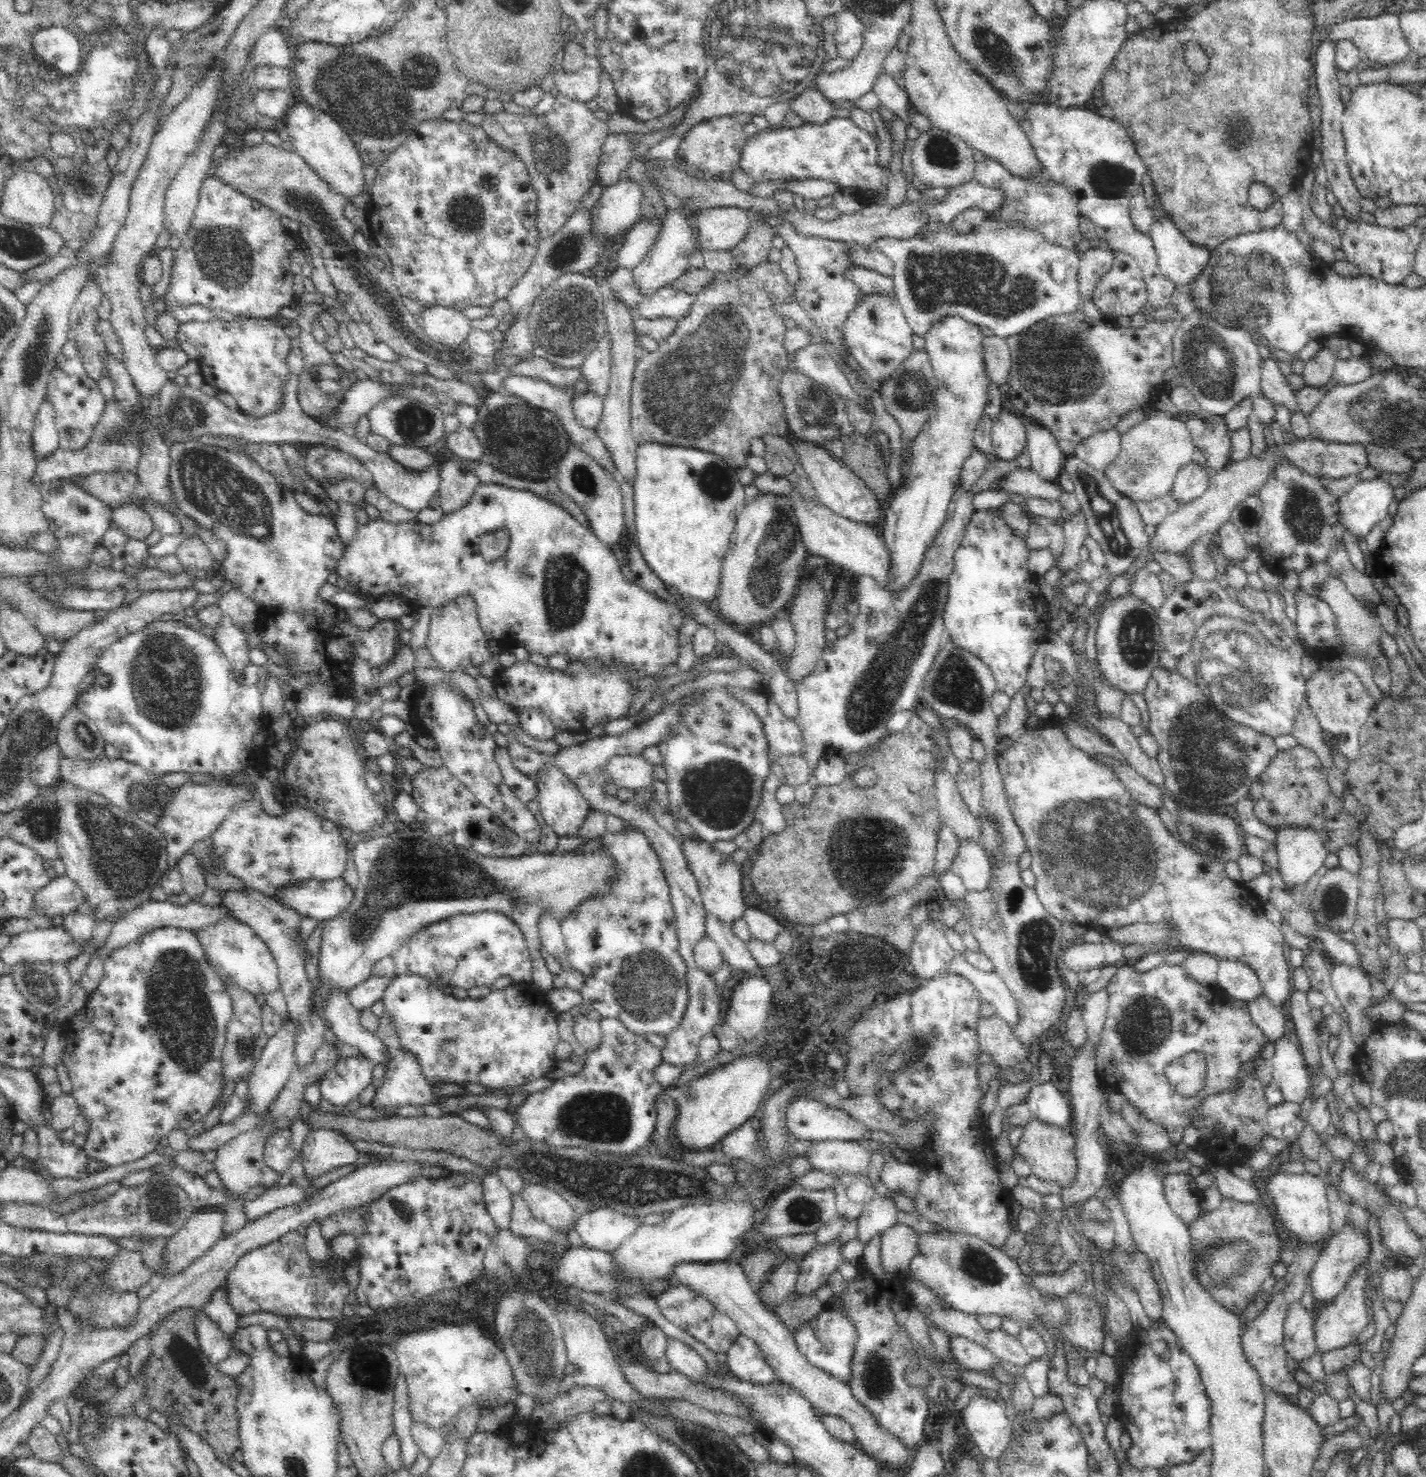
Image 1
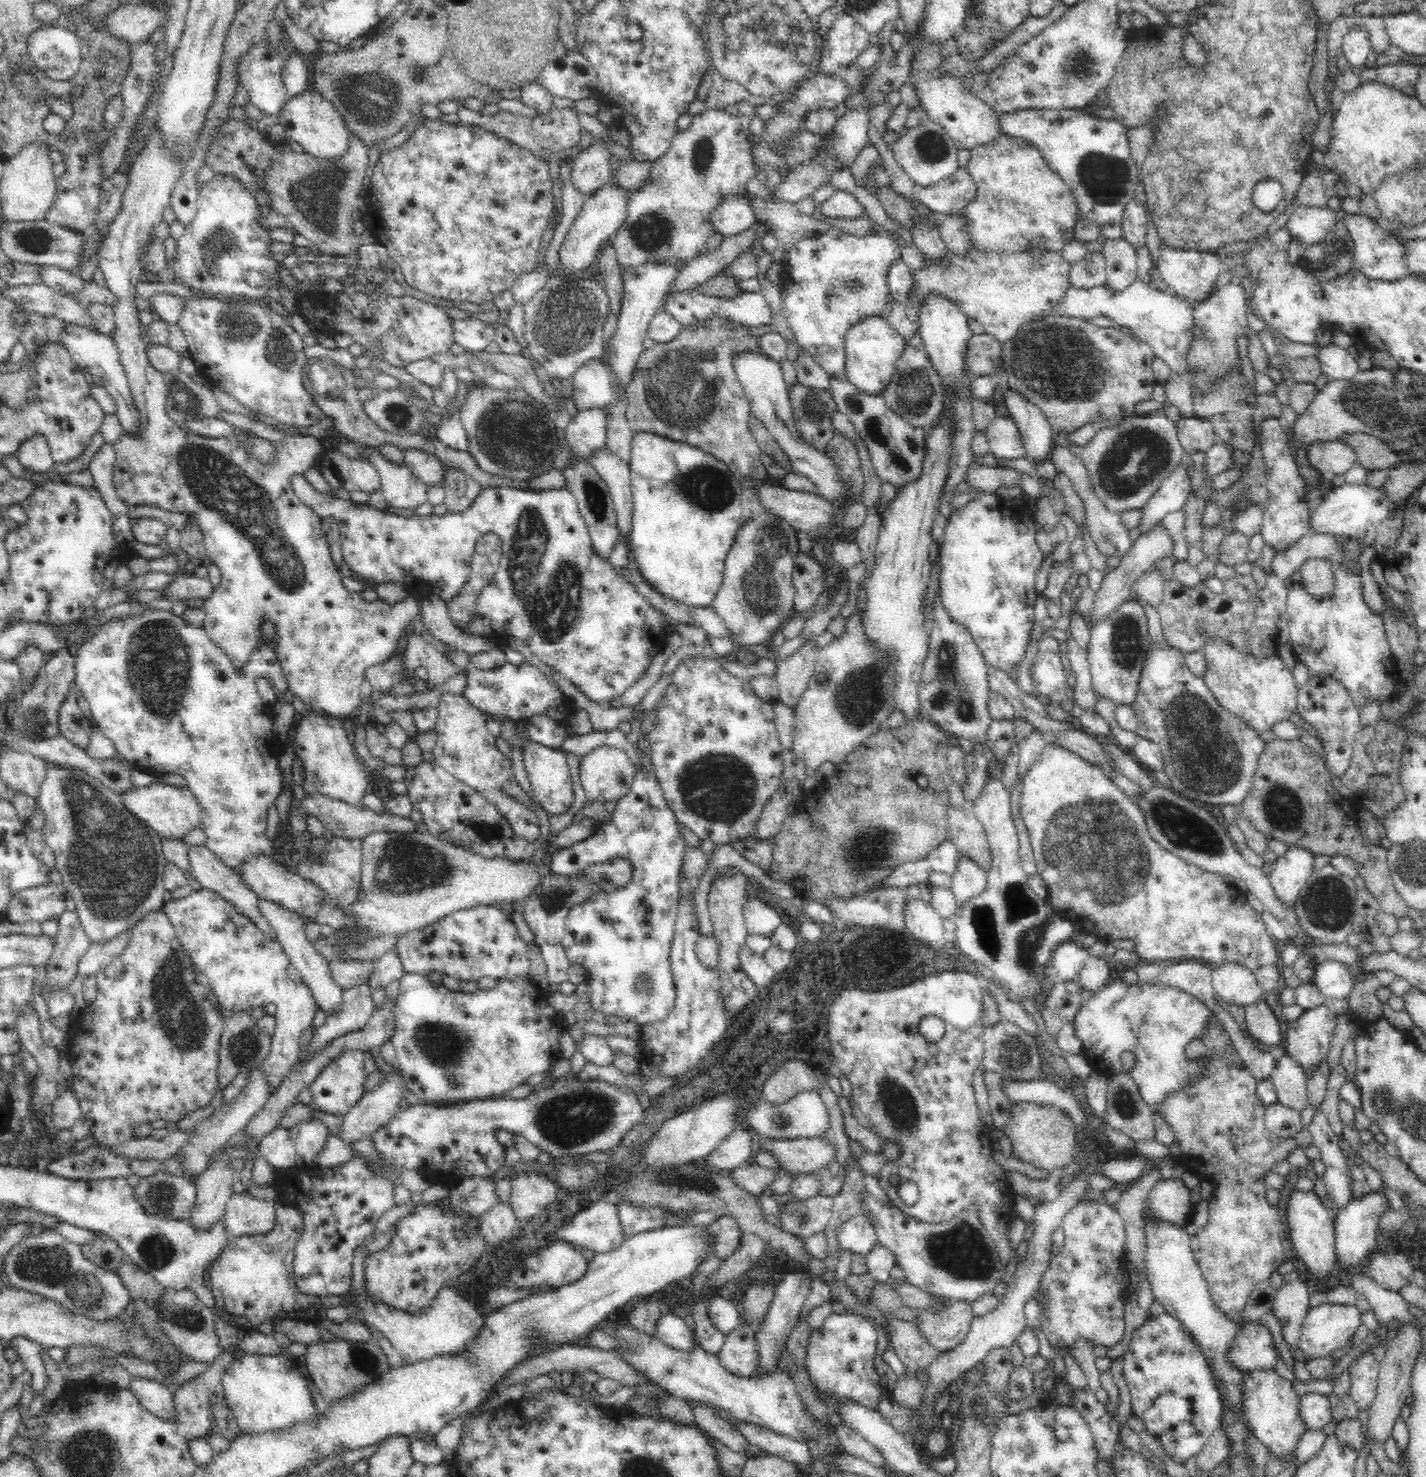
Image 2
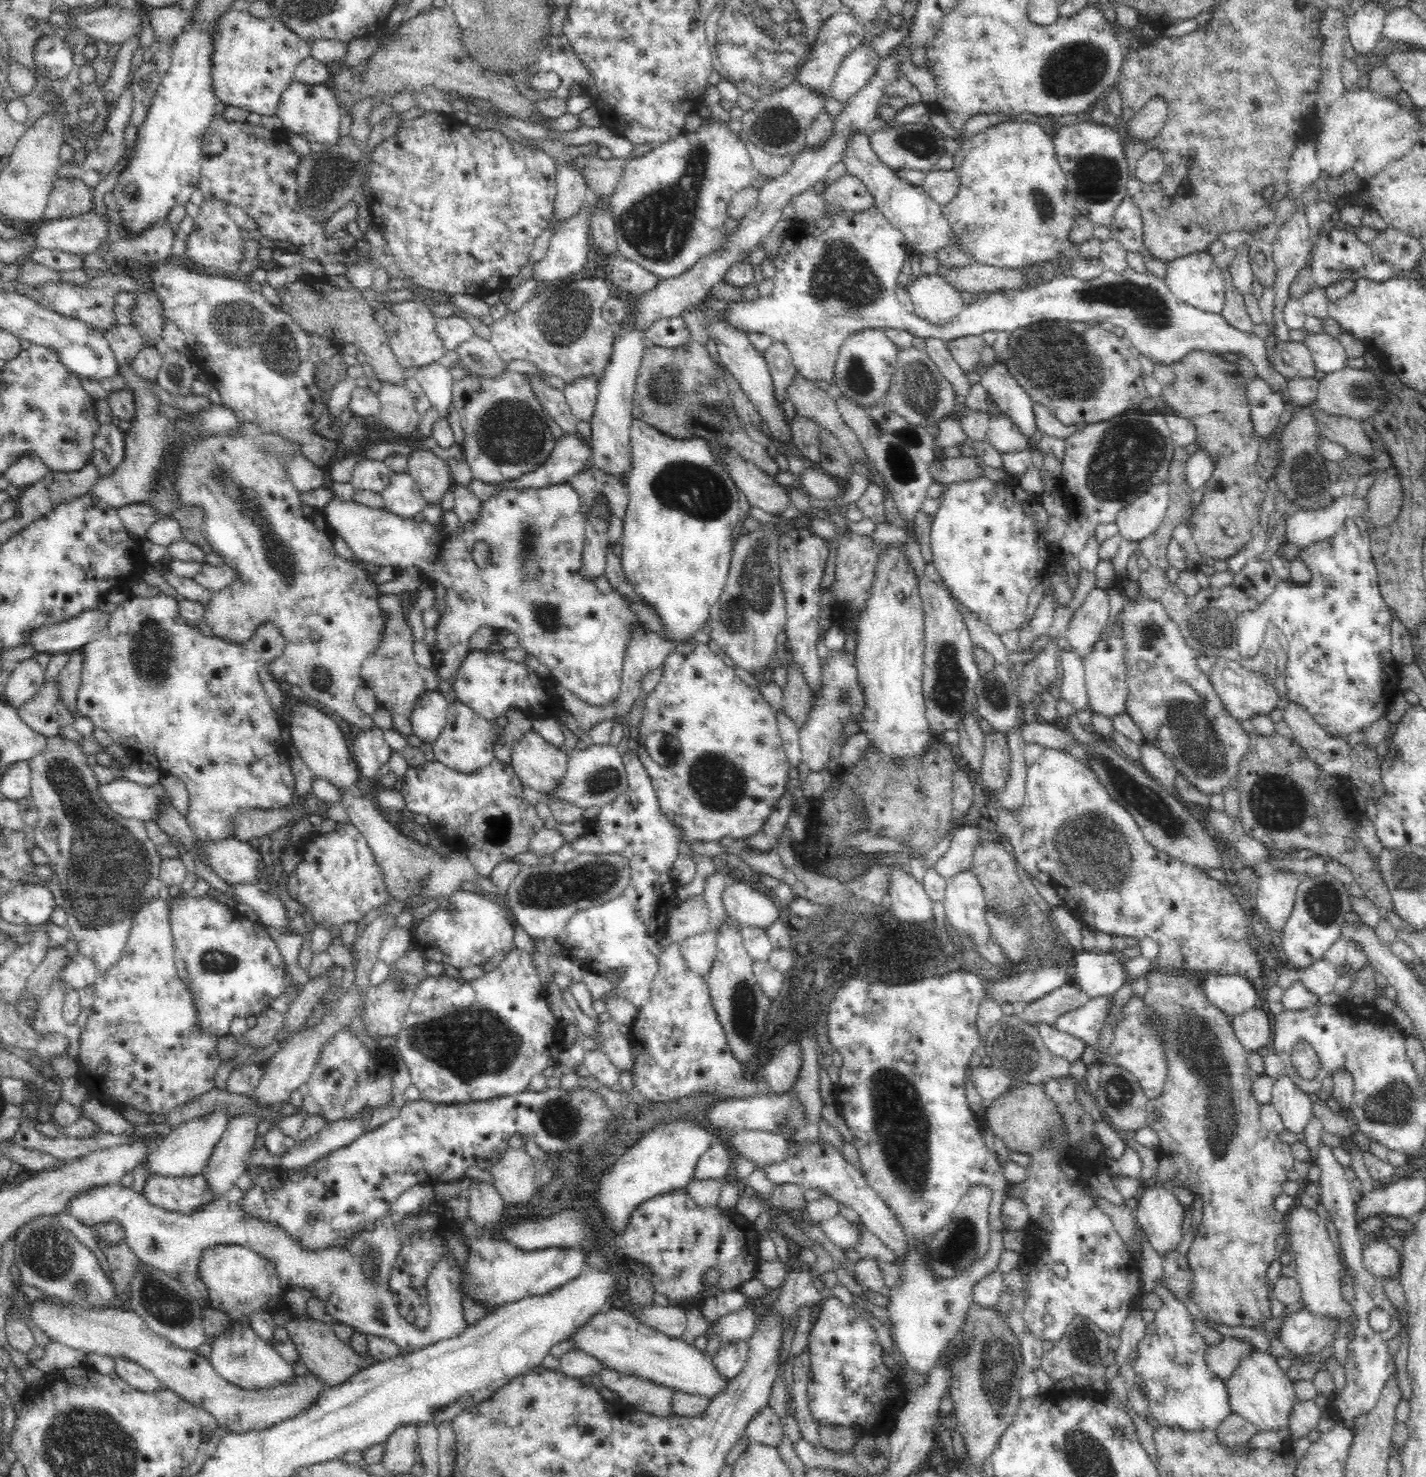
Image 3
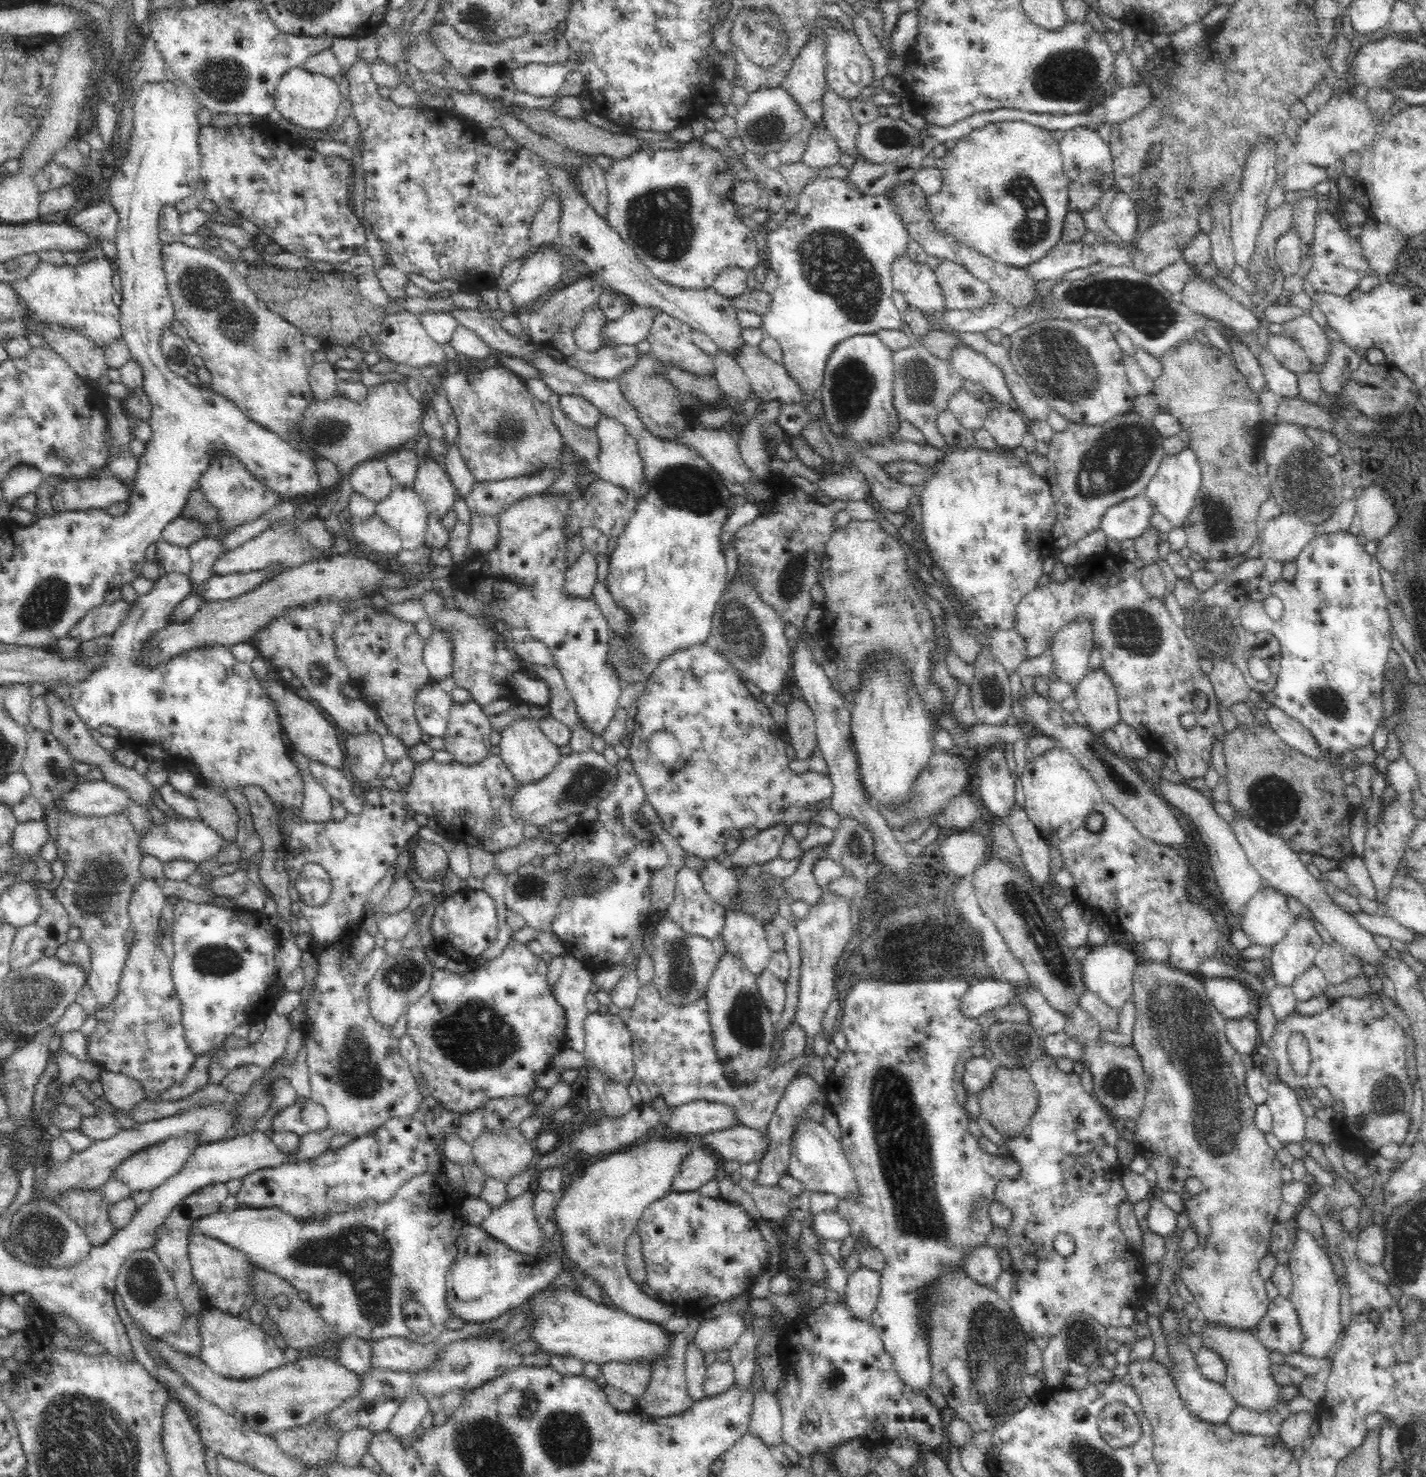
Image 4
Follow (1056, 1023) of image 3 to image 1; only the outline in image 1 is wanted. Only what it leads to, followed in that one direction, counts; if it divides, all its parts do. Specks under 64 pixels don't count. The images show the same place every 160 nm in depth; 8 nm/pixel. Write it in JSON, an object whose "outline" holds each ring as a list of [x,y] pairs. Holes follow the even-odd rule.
{"outline":[[[1162,962],[1146,972],[1139,972],[1133,966],[1118,965],[1118,970],[1109,980],[1105,992],[1107,1008],[1101,1031],[1093,1046],[1098,1079],[1101,1085],[1122,1093],[1138,1107],[1140,1113],[1158,1123],[1167,1132],[1167,1138],[1172,1145],[1185,1139],[1189,1114],[1199,1105],[1202,1097],[1228,1090],[1241,1064],[1251,1060],[1252,1055],[1260,1054],[1268,1044],[1262,1032],[1252,1022],[1246,1002],[1225,997],[1208,986],[1196,984],[1185,975],[1180,964],[1170,965]],[[1190,1051],[1205,1054],[1206,1082],[1202,1090],[1184,1096],[1171,1085],[1165,1068]]]}

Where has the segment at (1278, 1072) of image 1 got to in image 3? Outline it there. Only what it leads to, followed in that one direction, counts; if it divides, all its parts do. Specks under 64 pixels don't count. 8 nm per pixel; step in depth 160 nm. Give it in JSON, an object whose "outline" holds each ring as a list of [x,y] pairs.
{"outline":[[[1281,1073],[1273,1082],[1269,1102],[1278,1111],[1285,1130],[1292,1134],[1302,1134],[1308,1120],[1313,1116],[1311,1098],[1312,1096],[1296,1088],[1296,1085]]]}

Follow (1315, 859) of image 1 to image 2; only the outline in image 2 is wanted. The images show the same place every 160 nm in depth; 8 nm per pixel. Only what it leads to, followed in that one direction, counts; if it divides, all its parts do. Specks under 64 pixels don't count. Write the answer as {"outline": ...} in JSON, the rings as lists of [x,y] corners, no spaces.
{"outline":[[[1298,847],[1288,848],[1288,852],[1278,857],[1268,874],[1274,896],[1287,910],[1293,908],[1301,888],[1314,872],[1314,854]]]}

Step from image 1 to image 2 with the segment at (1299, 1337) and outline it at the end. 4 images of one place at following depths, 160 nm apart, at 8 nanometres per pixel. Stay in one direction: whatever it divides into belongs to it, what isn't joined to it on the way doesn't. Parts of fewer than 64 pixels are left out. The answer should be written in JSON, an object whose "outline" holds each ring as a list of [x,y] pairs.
{"outline":[[[1305,1280],[1285,1282],[1279,1288],[1274,1300],[1273,1313],[1281,1324],[1284,1340],[1298,1350],[1298,1332],[1306,1312],[1310,1310],[1311,1287]]]}

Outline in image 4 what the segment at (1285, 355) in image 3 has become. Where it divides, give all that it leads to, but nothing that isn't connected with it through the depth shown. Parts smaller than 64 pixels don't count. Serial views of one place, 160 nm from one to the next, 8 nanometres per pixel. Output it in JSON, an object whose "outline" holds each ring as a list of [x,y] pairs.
{"outline":[[[1284,333],[1279,336],[1270,335],[1267,342],[1269,352],[1279,361],[1281,366],[1289,372],[1300,374],[1311,368],[1310,360],[1298,342]]]}

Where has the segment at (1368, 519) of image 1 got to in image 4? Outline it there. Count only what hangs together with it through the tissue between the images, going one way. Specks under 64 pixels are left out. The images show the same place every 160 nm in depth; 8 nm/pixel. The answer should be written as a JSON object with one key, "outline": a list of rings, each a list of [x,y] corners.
{"outline":[[[1286,513],[1268,520],[1260,534],[1257,534],[1256,541],[1260,544],[1257,558],[1262,561],[1274,560],[1280,564],[1295,562],[1308,541],[1316,536],[1313,526]]]}

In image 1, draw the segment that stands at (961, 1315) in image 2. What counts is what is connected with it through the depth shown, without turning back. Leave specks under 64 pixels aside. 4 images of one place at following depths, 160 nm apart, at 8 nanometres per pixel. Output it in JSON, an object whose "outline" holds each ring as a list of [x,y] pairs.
{"outline":[[[948,1335],[948,1348],[955,1360],[963,1367],[980,1372],[986,1376],[987,1370],[992,1365],[1000,1365],[999,1359],[992,1355],[988,1349],[976,1342],[972,1342],[966,1336]]]}

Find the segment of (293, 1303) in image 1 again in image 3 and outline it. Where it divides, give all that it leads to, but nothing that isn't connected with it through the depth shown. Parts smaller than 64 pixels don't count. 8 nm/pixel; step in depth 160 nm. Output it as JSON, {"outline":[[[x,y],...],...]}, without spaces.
{"outline":[[[219,1244],[205,1248],[198,1257],[198,1279],[206,1286],[211,1307],[231,1320],[248,1321],[252,1312],[264,1309],[271,1299],[282,1300],[284,1293],[274,1265],[238,1244]]]}

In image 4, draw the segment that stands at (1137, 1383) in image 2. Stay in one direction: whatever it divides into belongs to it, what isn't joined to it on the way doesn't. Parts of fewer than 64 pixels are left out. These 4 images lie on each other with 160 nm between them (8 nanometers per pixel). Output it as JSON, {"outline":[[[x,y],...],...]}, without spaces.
{"outline":[[[1168,1309],[1161,1314],[1161,1317],[1160,1324],[1162,1324],[1163,1333],[1167,1336],[1167,1344],[1169,1344],[1174,1361],[1176,1361],[1176,1366],[1168,1371],[1170,1371],[1170,1375],[1174,1377],[1174,1381],[1176,1381],[1176,1385],[1178,1385],[1178,1392],[1180,1392],[1182,1400],[1189,1406],[1190,1413],[1214,1426],[1216,1424],[1227,1423],[1231,1413],[1238,1407],[1234,1401],[1234,1397],[1230,1395],[1223,1384],[1218,1384],[1214,1381],[1210,1382],[1198,1372],[1195,1360],[1193,1359],[1196,1347],[1193,1338],[1189,1342],[1190,1344],[1186,1344],[1175,1336],[1175,1333],[1180,1329],[1182,1329],[1185,1334],[1188,1334],[1183,1322],[1179,1322],[1177,1314]]]}

